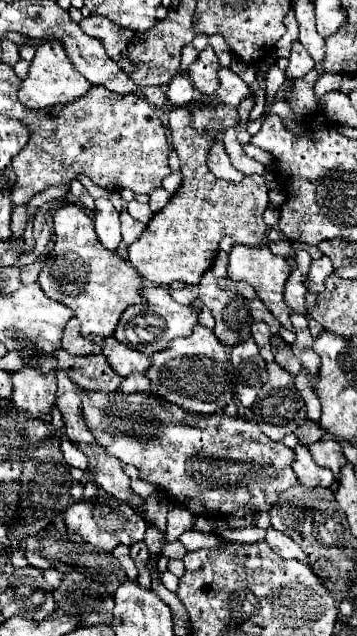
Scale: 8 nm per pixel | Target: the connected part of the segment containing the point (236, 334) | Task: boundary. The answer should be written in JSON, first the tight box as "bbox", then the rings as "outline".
{"bbox":[170,252,252,346],"outline":[[[218,252],[212,268],[200,278],[200,284],[196,286],[184,286],[180,290],[170,290],[170,296],[179,304],[189,305],[194,298],[202,300],[208,310],[212,312],[212,316],[216,318],[216,326],[214,326],[214,334],[218,336],[218,340],[226,346],[234,346],[238,342],[242,342],[242,338],[250,338],[250,322],[252,322],[252,314],[250,314],[250,306],[248,300],[238,294],[238,292],[226,292],[226,290],[218,290],[216,280],[224,278],[228,270],[228,252]]]}

